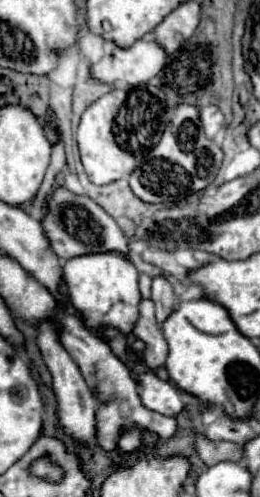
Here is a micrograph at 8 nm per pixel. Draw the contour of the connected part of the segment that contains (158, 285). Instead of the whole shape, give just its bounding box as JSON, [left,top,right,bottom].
[153,277,175,323]

